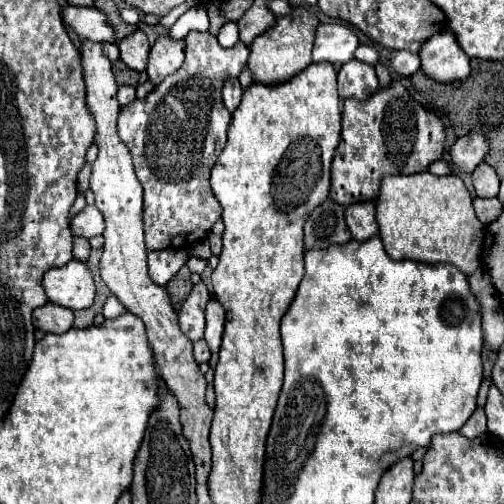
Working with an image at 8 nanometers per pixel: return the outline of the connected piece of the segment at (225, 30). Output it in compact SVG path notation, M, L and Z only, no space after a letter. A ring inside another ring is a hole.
M227 22L221 27L219 35L217 35L217 41L223 45L223 47L231 47L239 41L238 26L235 22Z

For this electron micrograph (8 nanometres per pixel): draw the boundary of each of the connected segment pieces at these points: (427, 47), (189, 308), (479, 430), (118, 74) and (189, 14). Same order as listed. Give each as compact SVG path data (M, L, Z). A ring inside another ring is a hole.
M449 29L435 33L423 47L419 49L421 71L439 83L461 81L469 75L469 57L457 45L457 39Z
M199 283L193 287L191 295L185 299L185 303L179 309L179 325L181 331L191 339L199 341L203 339L205 331L205 305L209 301L209 291L205 283Z
M475 409L475 413L467 419L467 423L459 429L459 433L463 437L469 437L469 439L475 439L479 435L483 435L487 431L487 421L485 421L485 413L483 409Z
M121 59L113 63L113 75L115 75L117 85L133 85L133 87L137 87L139 79L141 79L141 73L129 69Z
M195 5L189 11L185 11L177 23L169 29L169 35L175 41L181 41L187 33L191 31L207 31L209 27L209 17L207 17L207 9L203 5Z

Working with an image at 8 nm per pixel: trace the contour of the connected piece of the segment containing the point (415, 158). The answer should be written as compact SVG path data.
M391 83L387 89L379 89L365 103L347 99L343 107L341 143L331 167L329 197L339 205L375 201L383 177L425 171L431 161L441 159L443 141L445 129L439 117L415 103L401 83Z

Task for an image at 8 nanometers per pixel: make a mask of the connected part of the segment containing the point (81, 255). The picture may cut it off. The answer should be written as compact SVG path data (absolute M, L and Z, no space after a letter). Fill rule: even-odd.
M75 237L75 241L73 241L73 257L75 257L77 261L87 263L89 253L91 253L91 245L89 245L89 241L83 239L83 237Z

